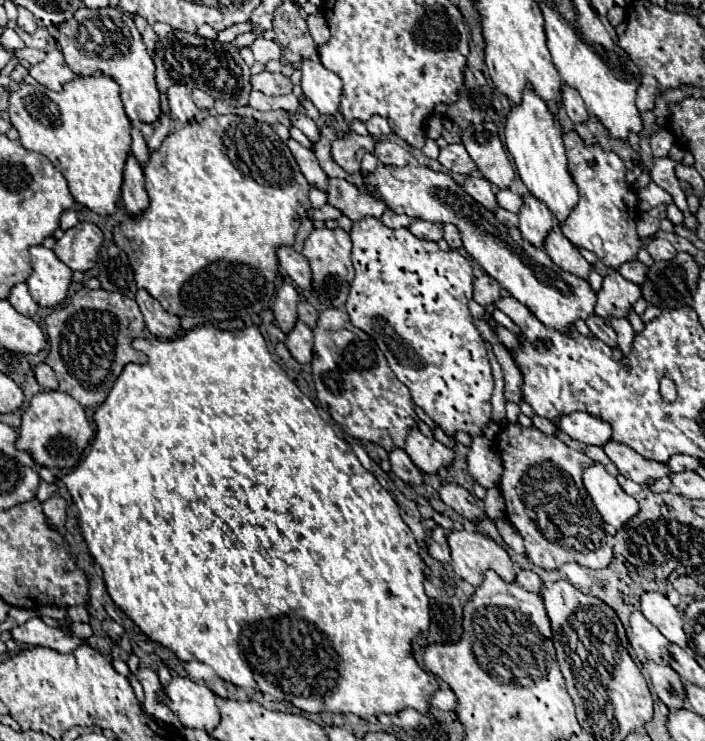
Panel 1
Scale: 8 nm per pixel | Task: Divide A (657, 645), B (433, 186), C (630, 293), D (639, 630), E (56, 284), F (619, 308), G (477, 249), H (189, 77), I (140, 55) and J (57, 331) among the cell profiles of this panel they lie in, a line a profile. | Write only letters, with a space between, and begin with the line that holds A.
A D
B G
C F
E
H
I
J

